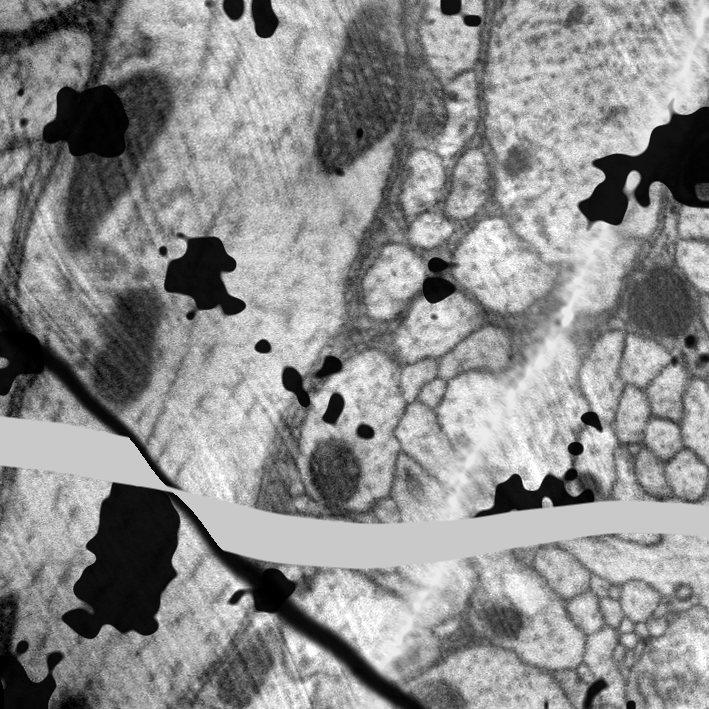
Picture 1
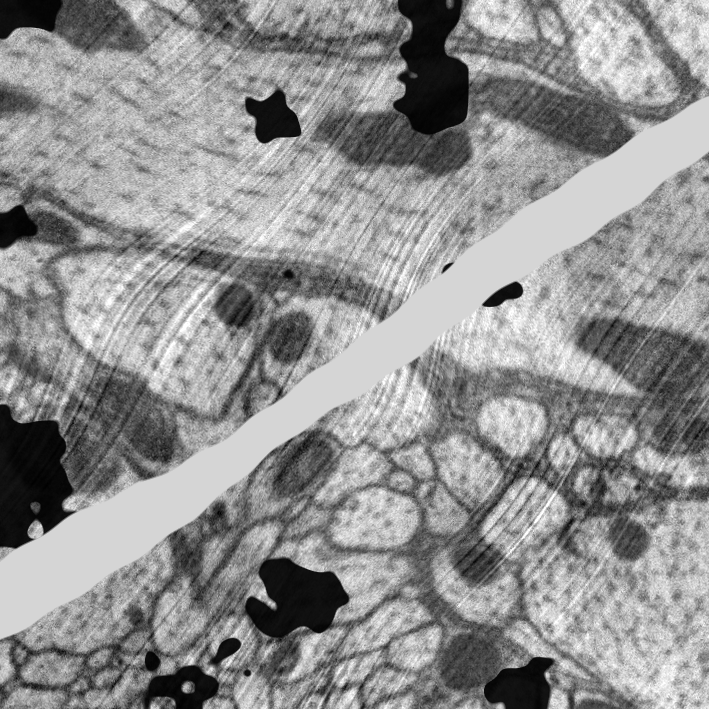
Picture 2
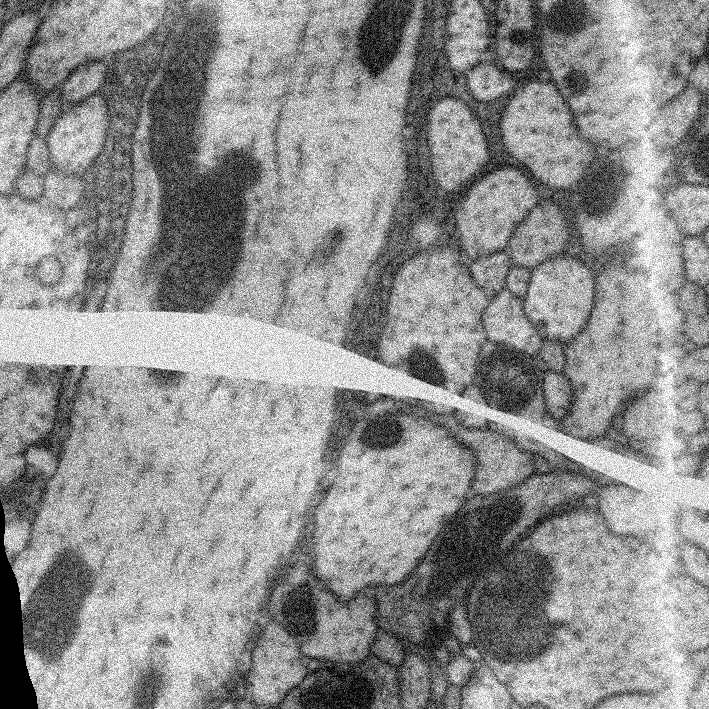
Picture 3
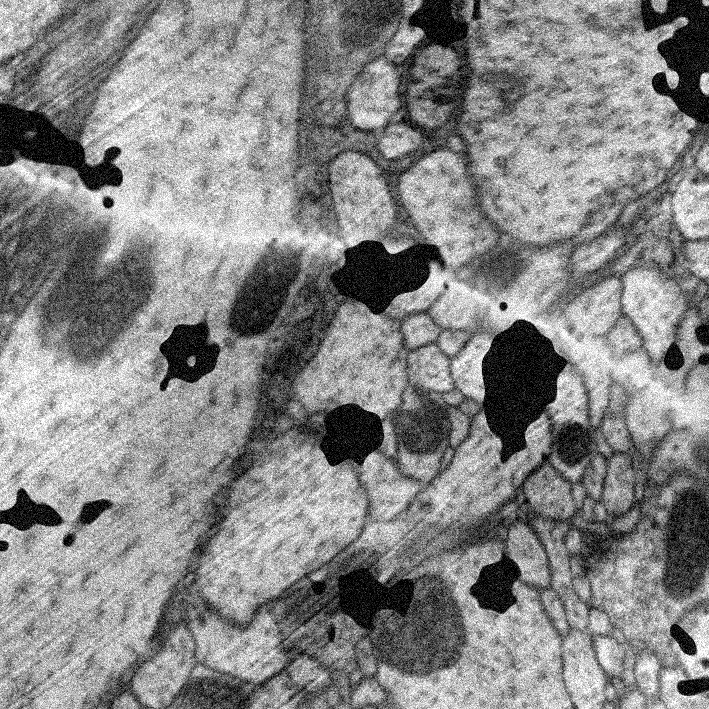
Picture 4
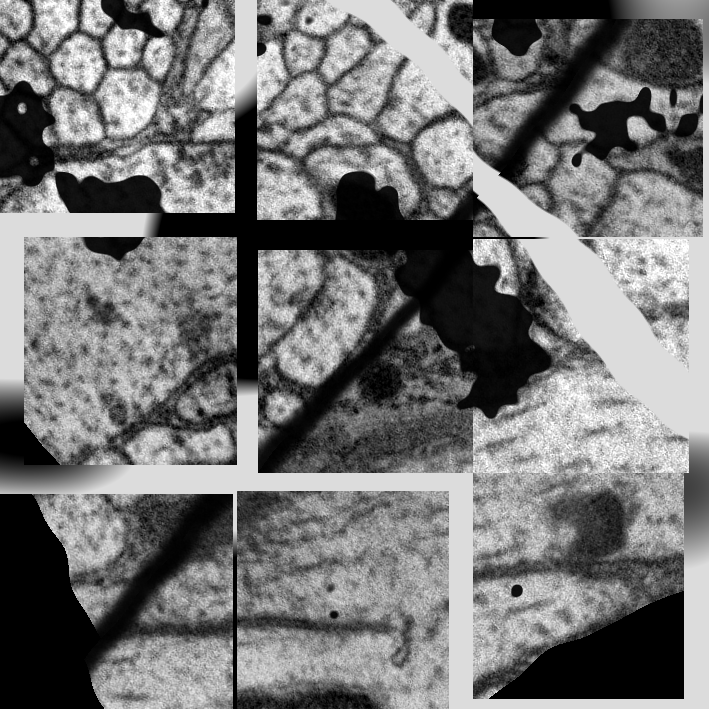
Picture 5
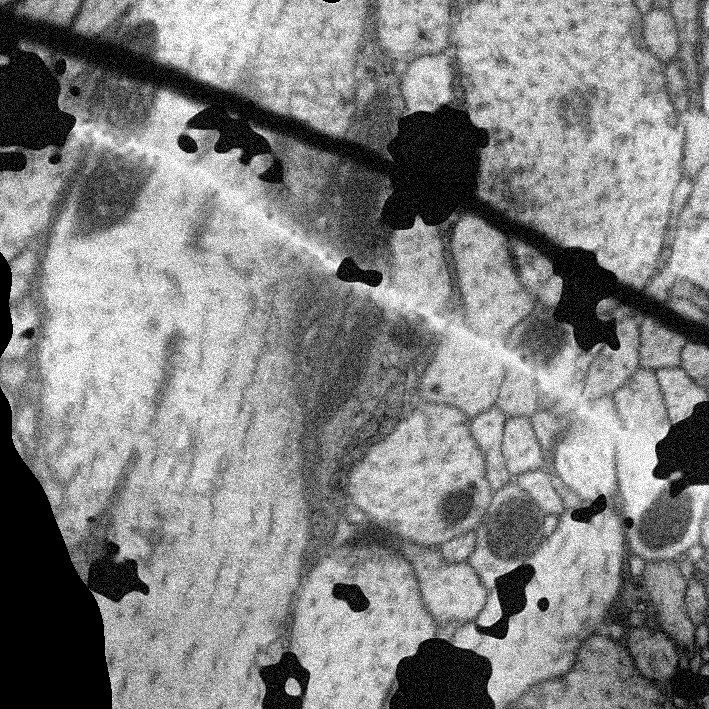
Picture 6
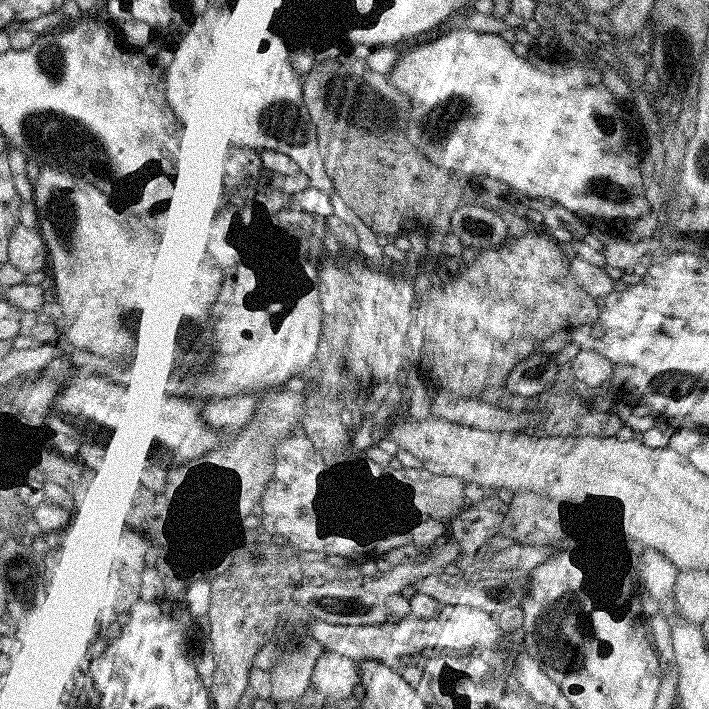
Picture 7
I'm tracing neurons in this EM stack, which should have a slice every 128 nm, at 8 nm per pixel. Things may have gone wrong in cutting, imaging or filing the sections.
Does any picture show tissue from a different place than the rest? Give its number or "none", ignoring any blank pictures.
7

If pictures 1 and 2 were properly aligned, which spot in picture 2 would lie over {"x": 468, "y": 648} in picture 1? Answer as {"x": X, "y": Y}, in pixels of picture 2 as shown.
{"x": 175, "y": 545}

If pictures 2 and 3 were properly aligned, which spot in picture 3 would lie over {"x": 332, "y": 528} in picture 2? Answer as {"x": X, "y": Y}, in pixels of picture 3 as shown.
{"x": 562, "y": 329}

